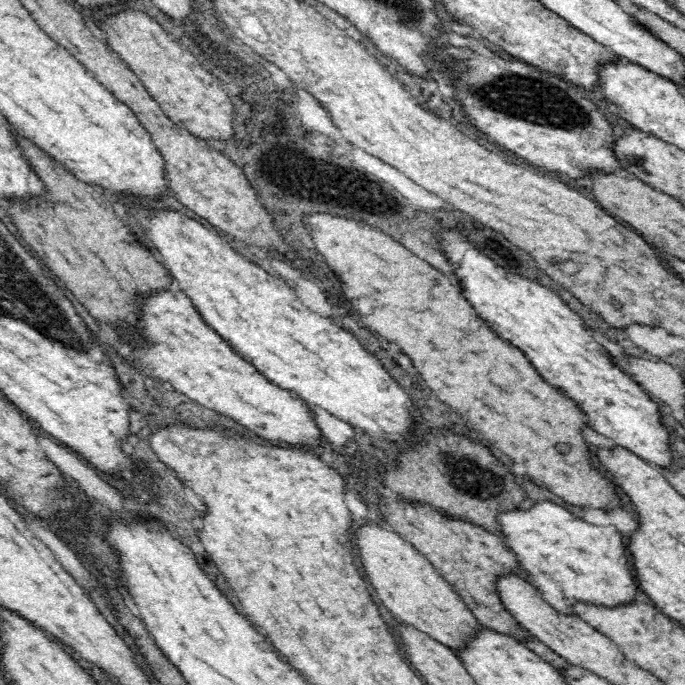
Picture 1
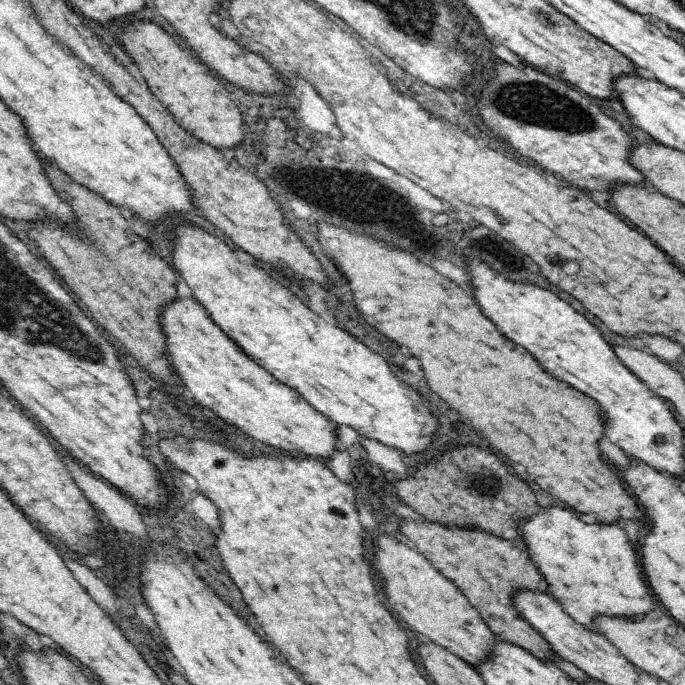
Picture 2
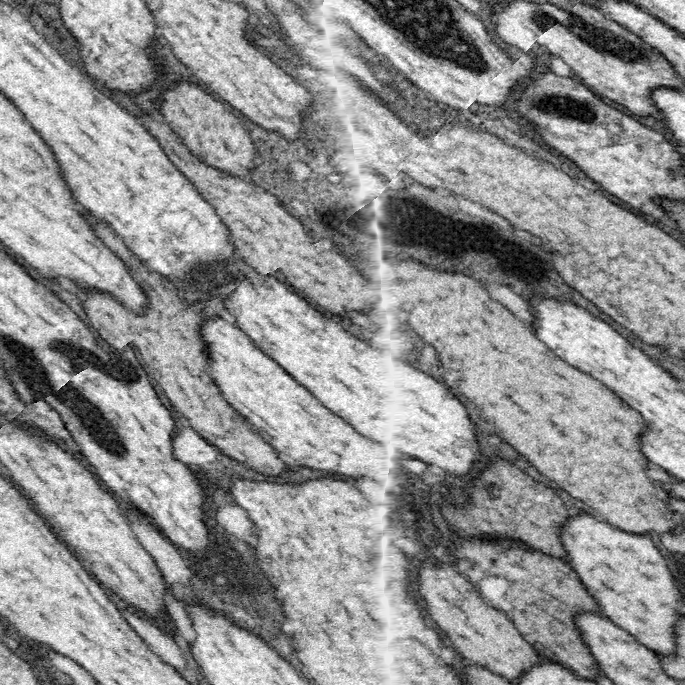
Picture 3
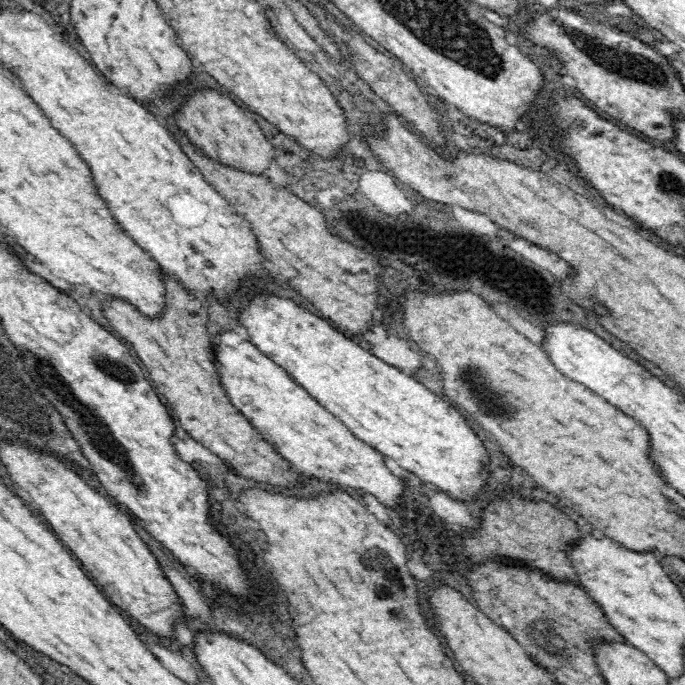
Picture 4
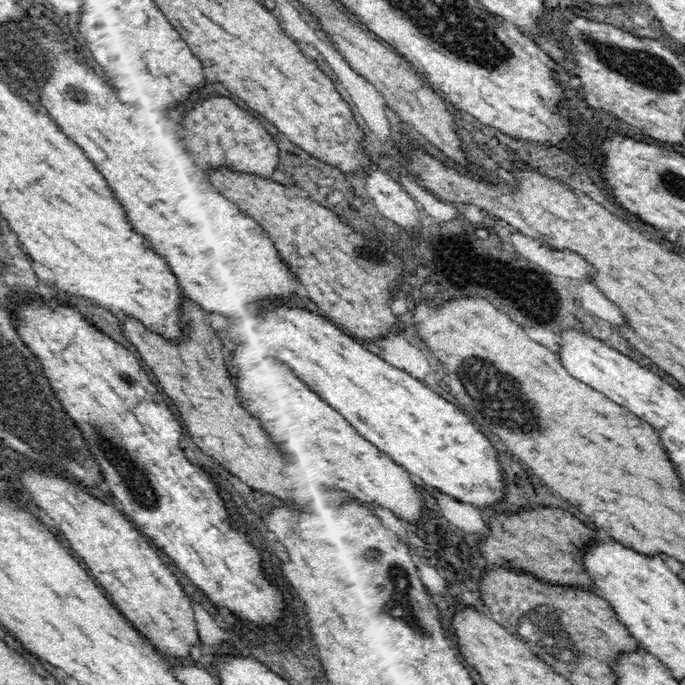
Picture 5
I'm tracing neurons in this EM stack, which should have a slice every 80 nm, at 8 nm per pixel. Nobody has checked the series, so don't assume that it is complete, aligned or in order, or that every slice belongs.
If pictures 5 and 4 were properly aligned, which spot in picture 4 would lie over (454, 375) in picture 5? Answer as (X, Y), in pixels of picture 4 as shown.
(456, 380)

